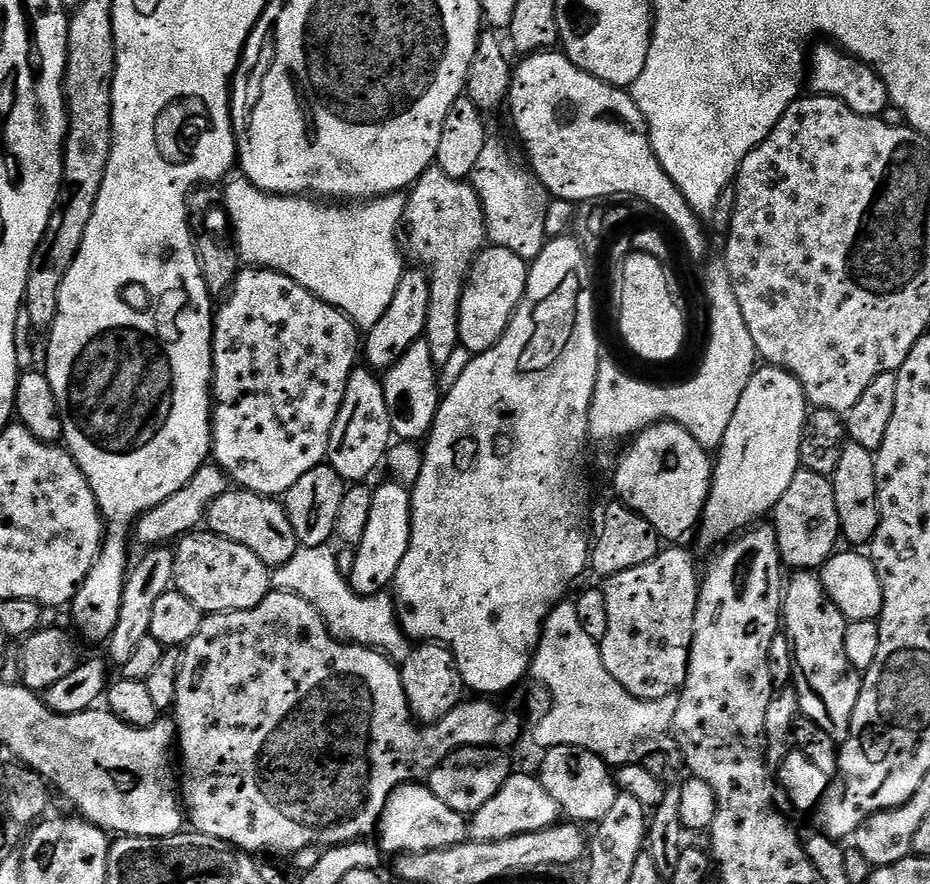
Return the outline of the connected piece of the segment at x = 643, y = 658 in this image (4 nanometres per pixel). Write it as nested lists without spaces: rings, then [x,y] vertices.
[[[684,546],[665,547],[654,558],[650,558],[650,562],[646,562],[642,566],[634,566],[634,570],[622,570],[618,574],[607,577],[602,584],[602,591],[606,598],[607,615],[606,634],[600,641],[598,641],[600,645],[600,653],[602,654],[602,662],[606,666],[606,670],[610,670],[612,677],[614,677],[626,691],[630,694],[634,694],[634,698],[642,698],[643,700],[666,698],[667,696],[679,693],[686,682],[686,674],[688,673],[688,655],[692,649],[692,639],[694,638],[694,614],[696,613],[698,598],[700,597],[702,576],[699,571],[696,573],[695,558],[692,557],[686,549],[680,547]]]

